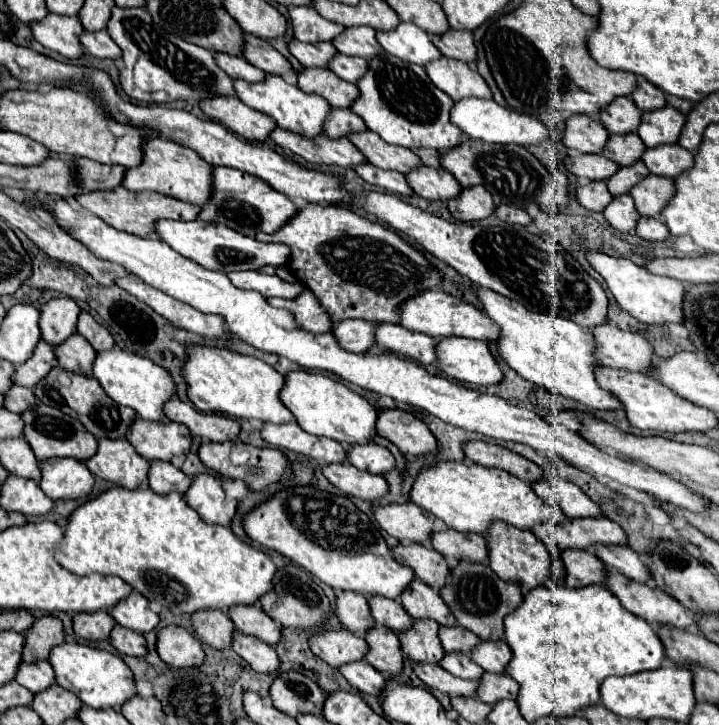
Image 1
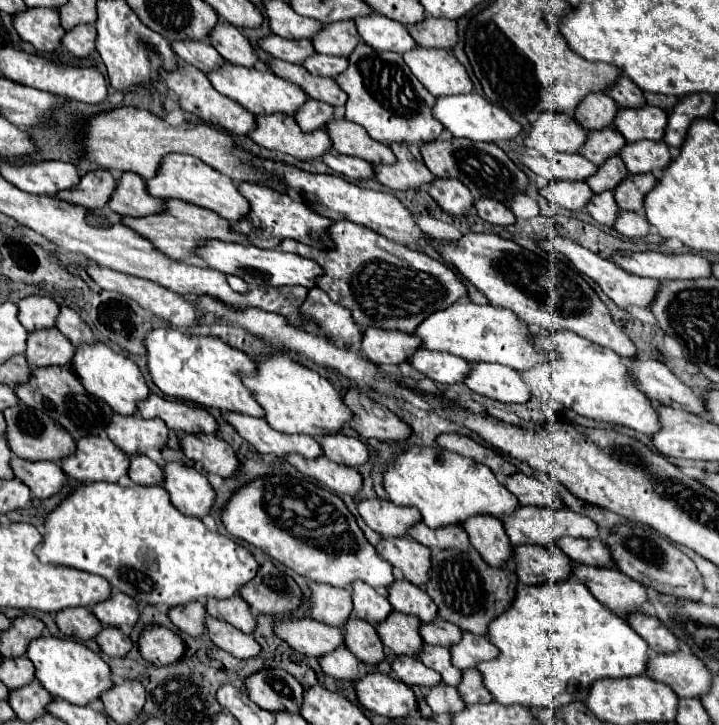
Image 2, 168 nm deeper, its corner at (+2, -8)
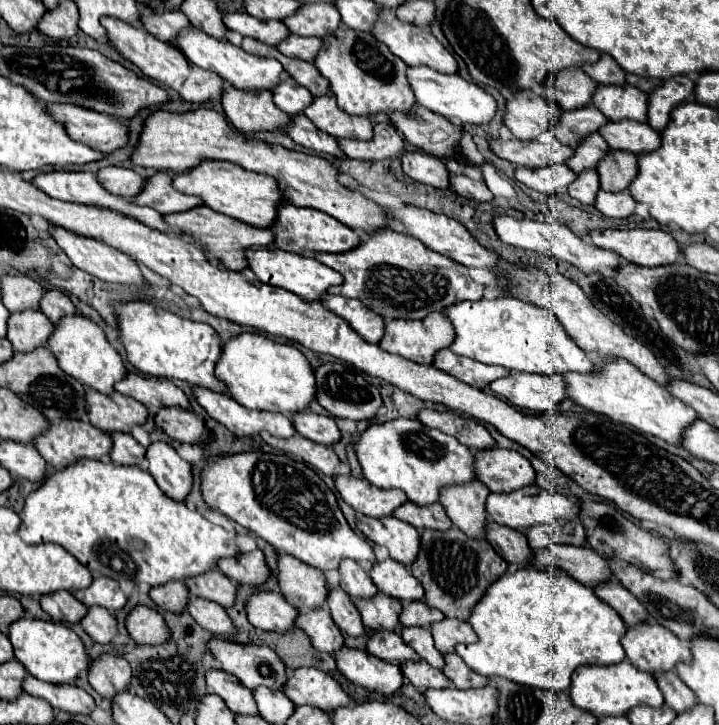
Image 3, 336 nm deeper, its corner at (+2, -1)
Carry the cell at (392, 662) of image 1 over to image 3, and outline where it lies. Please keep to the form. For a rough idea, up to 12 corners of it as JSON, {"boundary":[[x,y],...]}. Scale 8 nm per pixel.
{"boundary":[[340,588],[326,596],[332,620],[350,636],[364,624],[350,596]]}

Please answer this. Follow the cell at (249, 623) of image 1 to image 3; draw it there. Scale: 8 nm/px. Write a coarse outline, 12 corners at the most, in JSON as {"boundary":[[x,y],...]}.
{"boundary":[[218,568],[186,578],[190,596],[232,606],[236,586]]}

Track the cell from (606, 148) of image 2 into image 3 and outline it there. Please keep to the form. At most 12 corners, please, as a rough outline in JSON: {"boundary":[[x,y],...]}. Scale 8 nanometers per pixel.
{"boundary":[[590,104],[562,110],[552,132],[562,144],[576,146],[608,118]]}

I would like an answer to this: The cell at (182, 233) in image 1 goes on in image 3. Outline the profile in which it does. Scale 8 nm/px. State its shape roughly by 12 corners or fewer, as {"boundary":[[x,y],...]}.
{"boundary":[[276,248],[246,250],[264,284],[320,302],[338,272]]}

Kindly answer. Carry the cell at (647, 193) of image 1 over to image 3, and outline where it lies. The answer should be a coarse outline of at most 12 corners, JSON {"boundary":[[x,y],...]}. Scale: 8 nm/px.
{"boundary":[[610,150],[596,172],[600,188],[626,190],[636,176],[636,154]]}

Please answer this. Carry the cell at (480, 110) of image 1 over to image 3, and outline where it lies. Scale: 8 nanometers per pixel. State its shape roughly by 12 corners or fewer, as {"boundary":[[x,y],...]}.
{"boundary":[[408,66],[416,102],[446,118],[484,124],[496,100],[458,74]]}

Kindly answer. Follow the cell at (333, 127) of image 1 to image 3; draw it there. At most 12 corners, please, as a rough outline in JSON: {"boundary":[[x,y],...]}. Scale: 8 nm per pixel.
{"boundary":[[286,72],[270,92],[286,114],[300,114],[312,94]]}

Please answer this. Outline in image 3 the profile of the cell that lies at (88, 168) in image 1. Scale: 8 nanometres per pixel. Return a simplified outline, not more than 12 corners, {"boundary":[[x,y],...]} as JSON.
{"boundary":[[164,172],[148,178],[132,198],[160,214],[186,212],[202,206],[196,196],[172,188]]}

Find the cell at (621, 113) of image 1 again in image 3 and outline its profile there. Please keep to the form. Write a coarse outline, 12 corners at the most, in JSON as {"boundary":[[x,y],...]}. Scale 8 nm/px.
{"boundary":[[562,70],[544,82],[562,110],[592,104],[598,84],[586,72]]}

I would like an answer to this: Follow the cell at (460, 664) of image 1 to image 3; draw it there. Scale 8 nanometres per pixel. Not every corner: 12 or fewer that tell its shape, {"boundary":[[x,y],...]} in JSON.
{"boundary":[[404,626],[402,640],[434,668],[442,668],[442,654],[428,628]]}

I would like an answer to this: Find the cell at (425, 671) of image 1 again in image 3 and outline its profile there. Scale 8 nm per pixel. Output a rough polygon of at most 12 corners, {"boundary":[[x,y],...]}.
{"boundary":[[374,632],[370,654],[386,662],[420,660],[398,632]]}

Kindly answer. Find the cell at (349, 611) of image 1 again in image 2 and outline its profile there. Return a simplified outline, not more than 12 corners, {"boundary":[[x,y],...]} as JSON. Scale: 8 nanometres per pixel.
{"boundary":[[312,583],[312,619],[332,627],[352,617],[350,591]]}

